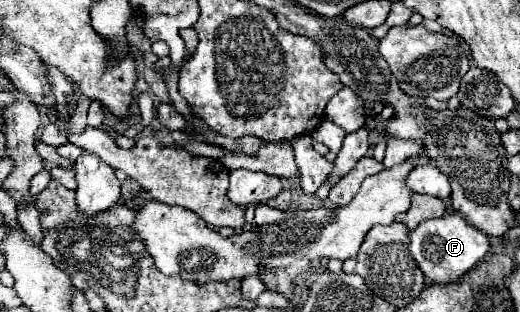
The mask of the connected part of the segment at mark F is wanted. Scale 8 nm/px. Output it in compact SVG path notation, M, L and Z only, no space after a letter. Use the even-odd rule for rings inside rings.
M458 213L424 221L418 229L410 231L410 253L418 261L424 277L434 283L450 283L460 279L488 253L488 249L490 239Z

